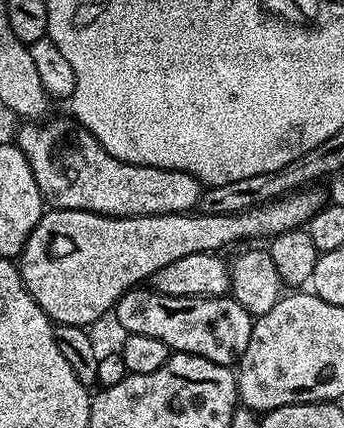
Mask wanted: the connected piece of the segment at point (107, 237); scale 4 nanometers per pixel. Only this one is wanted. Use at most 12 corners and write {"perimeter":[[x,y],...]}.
{"perimeter":[[321,185],[234,215],[49,209],[19,270],[88,328],[163,265],[308,224]]}

